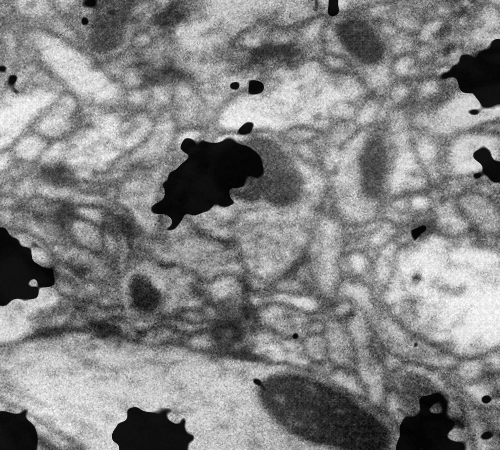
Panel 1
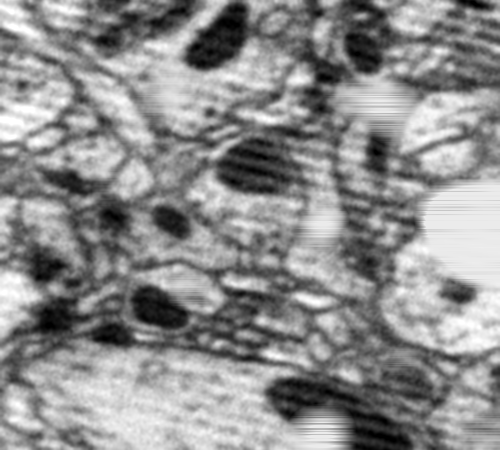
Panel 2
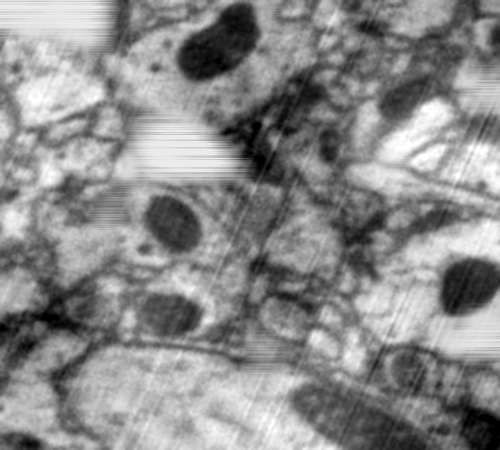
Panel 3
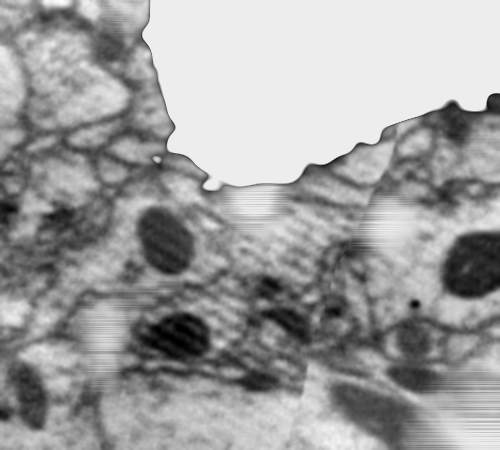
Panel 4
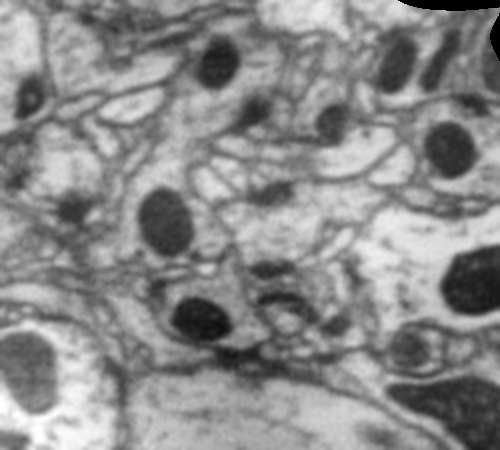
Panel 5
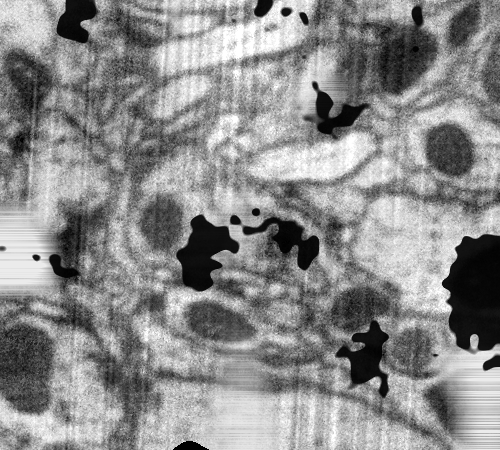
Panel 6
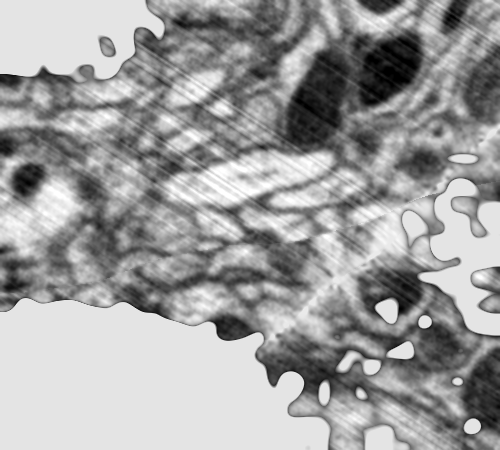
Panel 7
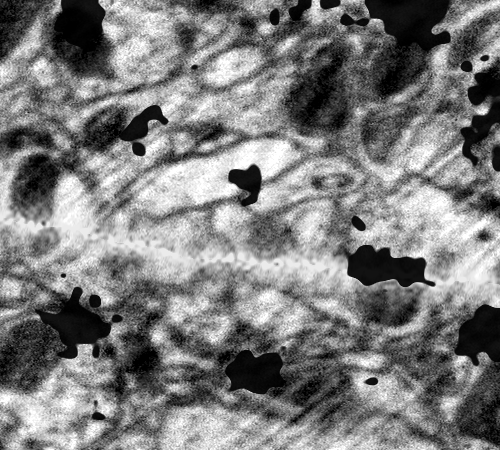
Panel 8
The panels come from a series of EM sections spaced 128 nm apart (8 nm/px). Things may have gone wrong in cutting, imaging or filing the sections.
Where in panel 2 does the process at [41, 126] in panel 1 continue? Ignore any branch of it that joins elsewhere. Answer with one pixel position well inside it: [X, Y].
[82, 120]

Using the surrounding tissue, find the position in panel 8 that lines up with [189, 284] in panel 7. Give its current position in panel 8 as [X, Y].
[195, 276]

